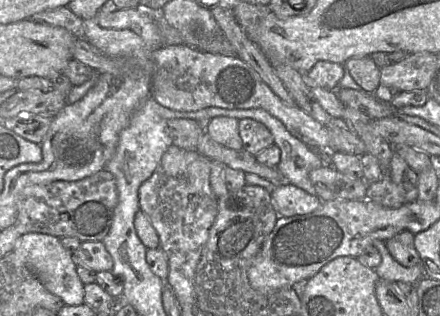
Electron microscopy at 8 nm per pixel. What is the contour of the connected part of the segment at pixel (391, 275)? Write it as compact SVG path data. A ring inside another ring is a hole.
M376 240L372 244L378 249L381 255L381 262L375 268L375 272L380 279L416 284L424 277L424 268L421 263L406 267L391 256L384 241Z

